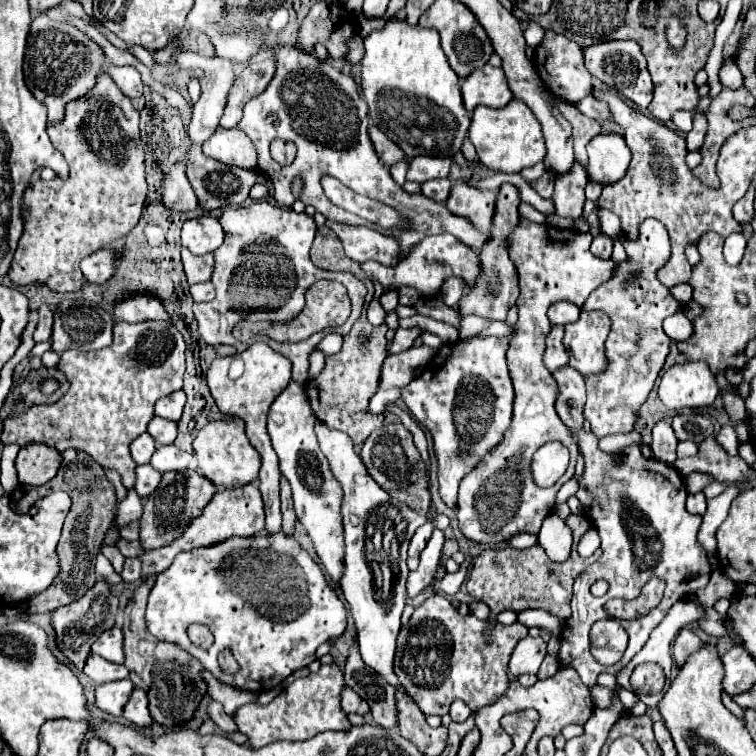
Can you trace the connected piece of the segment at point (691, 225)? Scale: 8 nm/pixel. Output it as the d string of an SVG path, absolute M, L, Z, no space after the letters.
M600 89L592 91L592 97L604 101L610 107L610 115L622 127L626 145L632 151L632 161L626 169L626 175L620 181L610 183L602 189L598 207L608 209L620 217L626 237L636 237L638 223L642 223L646 217L658 219L668 229L671 257L656 272L657 278L668 288L686 283L692 275L692 265L686 259L686 245L698 243L700 237L710 231L724 238L734 231L740 231L740 223L732 217L734 201L726 201L726 195L722 191L710 189L694 177L694 173L686 165L688 149L684 137L676 135L670 127L656 123L654 119L636 111L622 97L618 97L618 93Z

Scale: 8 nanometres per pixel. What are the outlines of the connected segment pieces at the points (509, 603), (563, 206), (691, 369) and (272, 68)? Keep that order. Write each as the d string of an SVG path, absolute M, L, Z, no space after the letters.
M570 514L565 522L573 534L573 547L570 559L566 563L552 563L546 557L546 551L538 543L524 551L518 551L511 547L486 549L474 561L470 579L466 583L468 593L476 601L486 603L494 613L500 613L500 611L516 611L518 613L524 609L546 609L546 611L552 611L554 615L558 615L560 619L570 617L570 599L574 581L588 565L592 565L601 557L602 550L599 548L592 557L582 559L578 555L576 547L578 547L578 541L582 539L582 535L590 529L590 523L586 517L574 514Z
M576 163L570 173L556 177L556 189L552 195L556 213L560 217L572 217L578 219L582 215L584 207L584 187L588 183L587 173Z
M680 361L672 365L660 379L658 395L662 403L672 409L708 407L718 397L714 373L704 361Z
M266 55L264 59L252 59L244 67L244 71L236 77L228 93L228 101L226 101L226 109L220 119L220 125L226 129L236 127L242 119L244 105L266 89L274 73L276 73L276 61L272 55Z

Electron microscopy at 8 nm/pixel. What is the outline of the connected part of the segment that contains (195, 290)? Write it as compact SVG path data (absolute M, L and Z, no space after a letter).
M198 283L190 287L190 293L194 297L194 301L212 301L214 299L214 285L208 283Z

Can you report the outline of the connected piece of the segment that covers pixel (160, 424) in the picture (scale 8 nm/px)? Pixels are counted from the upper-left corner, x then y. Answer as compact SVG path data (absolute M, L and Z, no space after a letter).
M154 417L148 423L148 433L154 437L156 445L170 445L176 439L176 423L164 417Z

